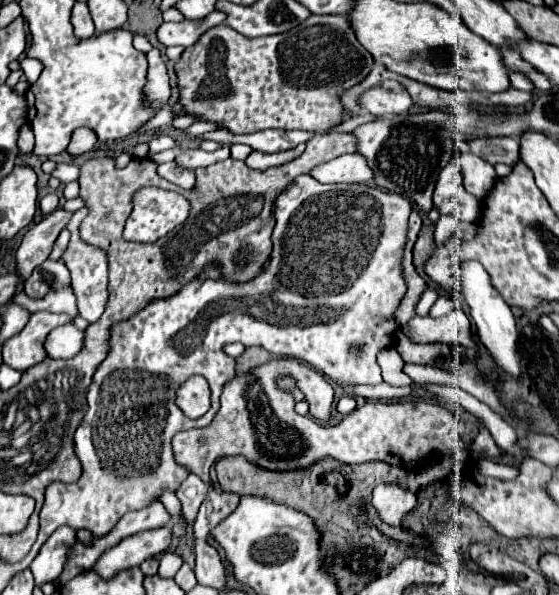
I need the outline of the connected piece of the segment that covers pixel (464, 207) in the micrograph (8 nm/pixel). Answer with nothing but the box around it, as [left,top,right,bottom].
[434,162,482,222]

